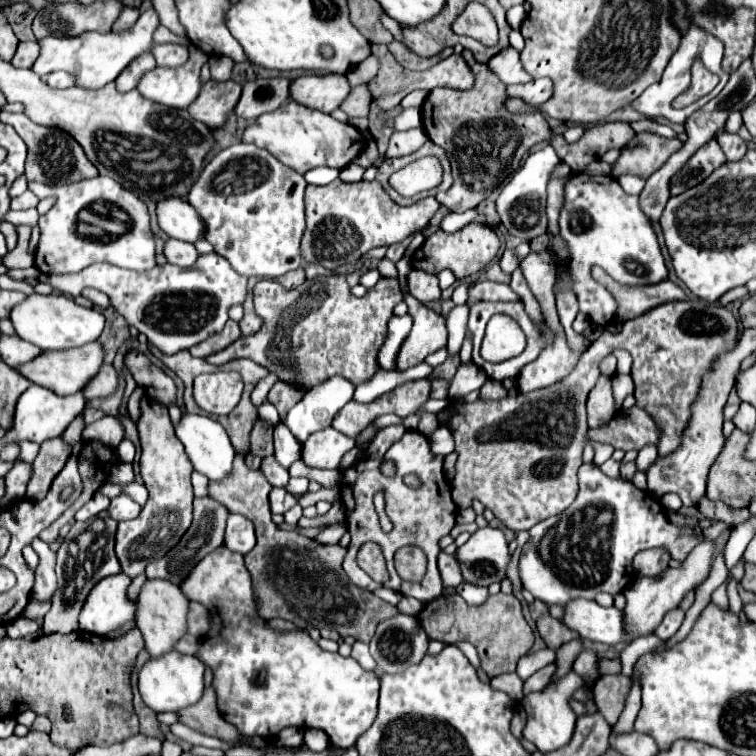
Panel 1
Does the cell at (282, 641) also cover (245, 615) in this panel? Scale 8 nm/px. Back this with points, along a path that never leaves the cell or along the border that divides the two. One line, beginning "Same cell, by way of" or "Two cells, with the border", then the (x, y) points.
Same cell, by way of (260, 632)

